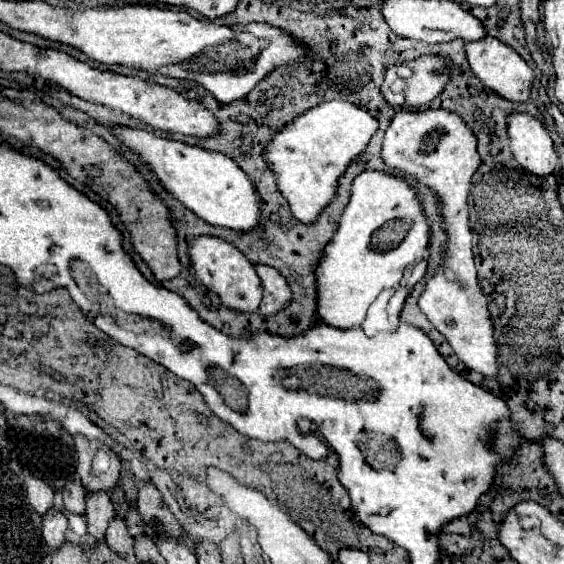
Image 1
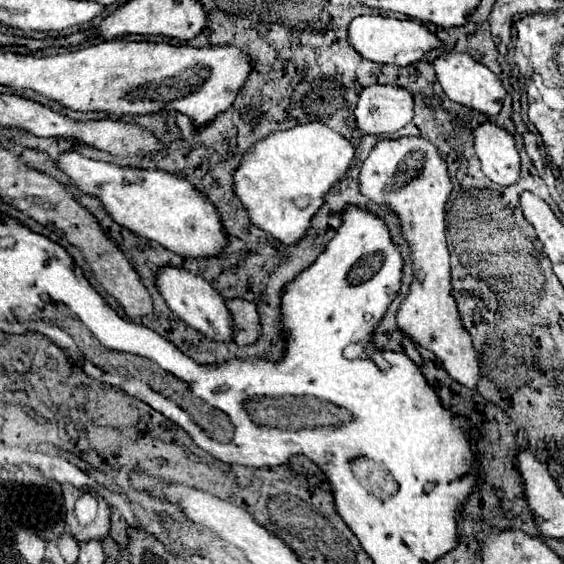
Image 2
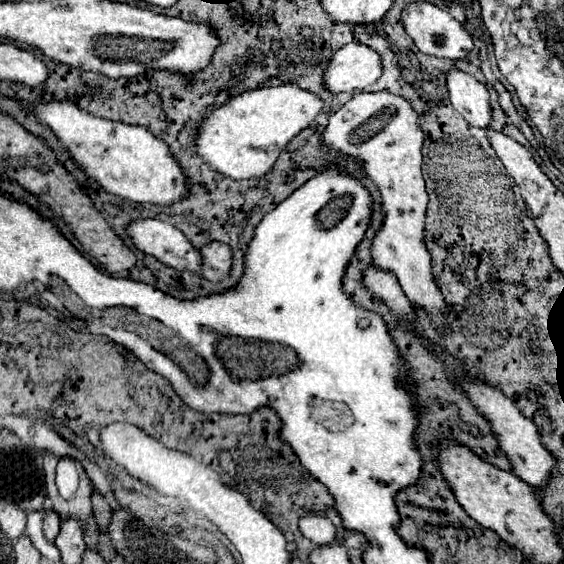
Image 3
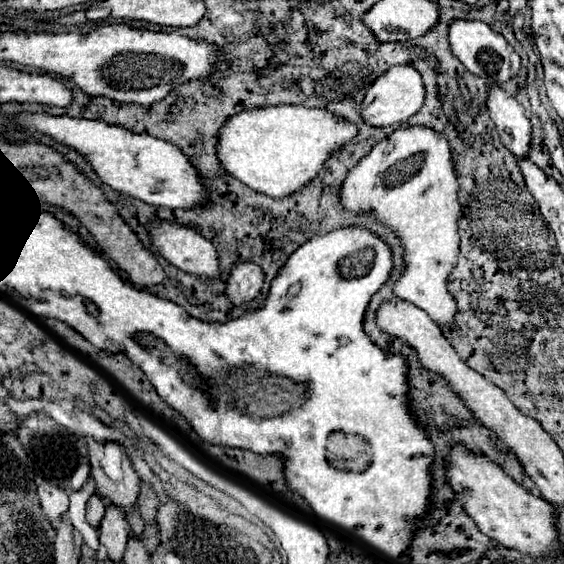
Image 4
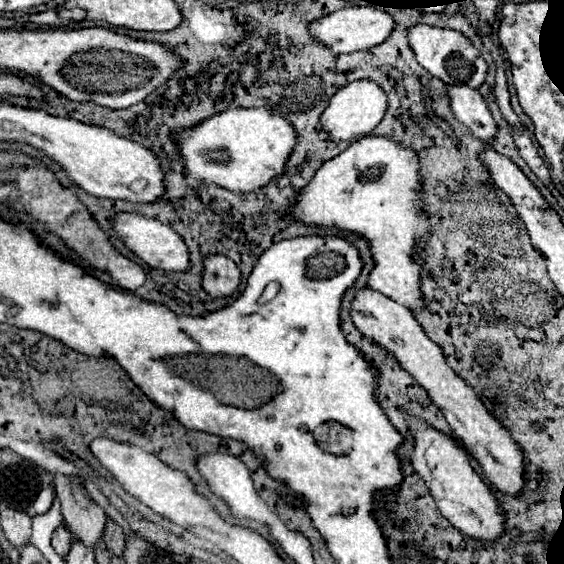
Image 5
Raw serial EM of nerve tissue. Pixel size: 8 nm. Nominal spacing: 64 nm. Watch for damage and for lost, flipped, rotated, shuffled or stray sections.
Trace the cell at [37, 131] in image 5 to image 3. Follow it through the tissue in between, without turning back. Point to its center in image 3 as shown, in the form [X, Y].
[127, 161]

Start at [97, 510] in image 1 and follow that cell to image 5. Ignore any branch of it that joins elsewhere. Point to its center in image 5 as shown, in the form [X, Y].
[80, 563]

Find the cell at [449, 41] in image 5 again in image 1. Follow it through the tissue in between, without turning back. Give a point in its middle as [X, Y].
[497, 66]

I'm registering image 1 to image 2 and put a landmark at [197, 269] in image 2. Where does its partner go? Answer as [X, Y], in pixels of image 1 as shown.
[222, 231]

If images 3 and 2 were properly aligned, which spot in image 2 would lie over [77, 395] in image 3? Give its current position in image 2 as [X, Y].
[94, 440]

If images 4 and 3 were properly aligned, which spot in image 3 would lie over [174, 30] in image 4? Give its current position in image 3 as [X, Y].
[145, 10]

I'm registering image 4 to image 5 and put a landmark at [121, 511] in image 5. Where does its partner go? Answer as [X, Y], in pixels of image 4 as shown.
[158, 485]

